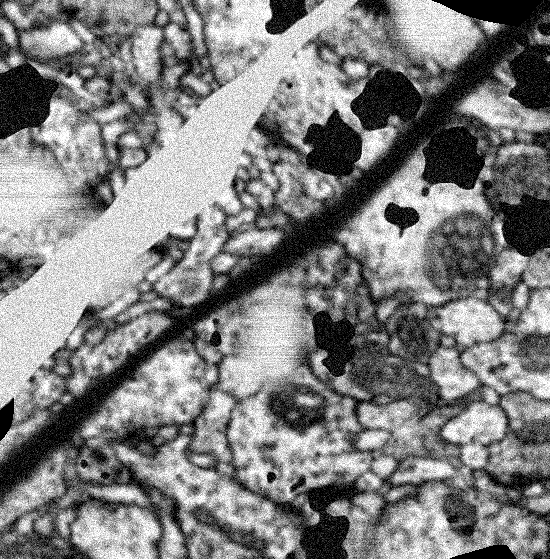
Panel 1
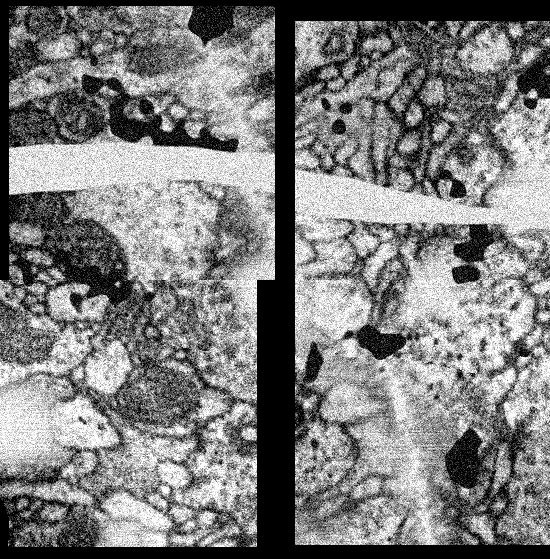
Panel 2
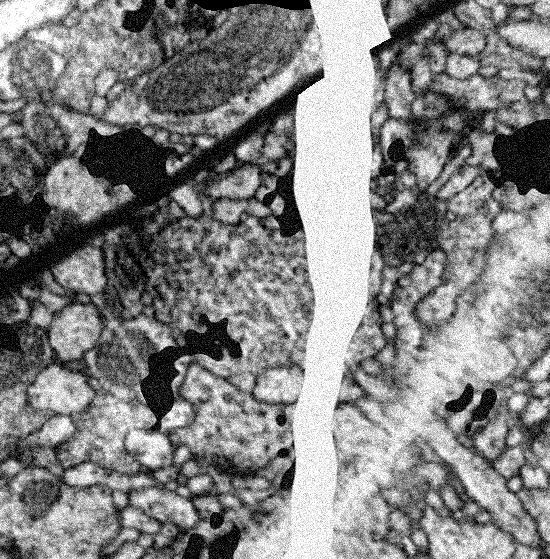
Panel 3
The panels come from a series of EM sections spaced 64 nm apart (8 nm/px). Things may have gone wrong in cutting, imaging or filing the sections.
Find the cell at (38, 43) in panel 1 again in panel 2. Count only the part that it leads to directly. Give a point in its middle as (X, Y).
(490, 52)

